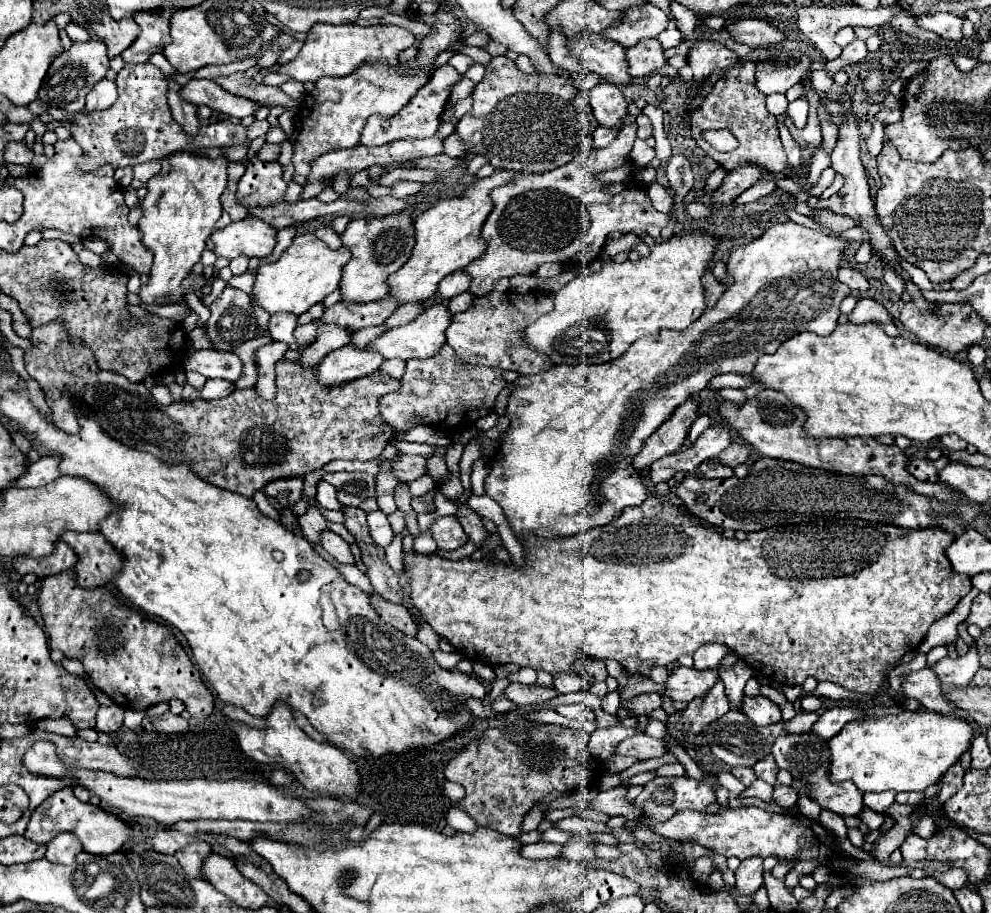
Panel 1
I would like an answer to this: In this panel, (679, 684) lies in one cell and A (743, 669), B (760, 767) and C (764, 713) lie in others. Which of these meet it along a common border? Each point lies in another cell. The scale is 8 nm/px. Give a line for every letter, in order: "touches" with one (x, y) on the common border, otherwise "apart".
A: touches (725, 668)
B: apart
C: apart

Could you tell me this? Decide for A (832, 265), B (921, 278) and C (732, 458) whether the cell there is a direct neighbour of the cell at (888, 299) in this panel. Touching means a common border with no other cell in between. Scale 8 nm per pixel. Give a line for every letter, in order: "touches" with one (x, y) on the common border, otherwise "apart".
A: apart
B: apart
C: apart

